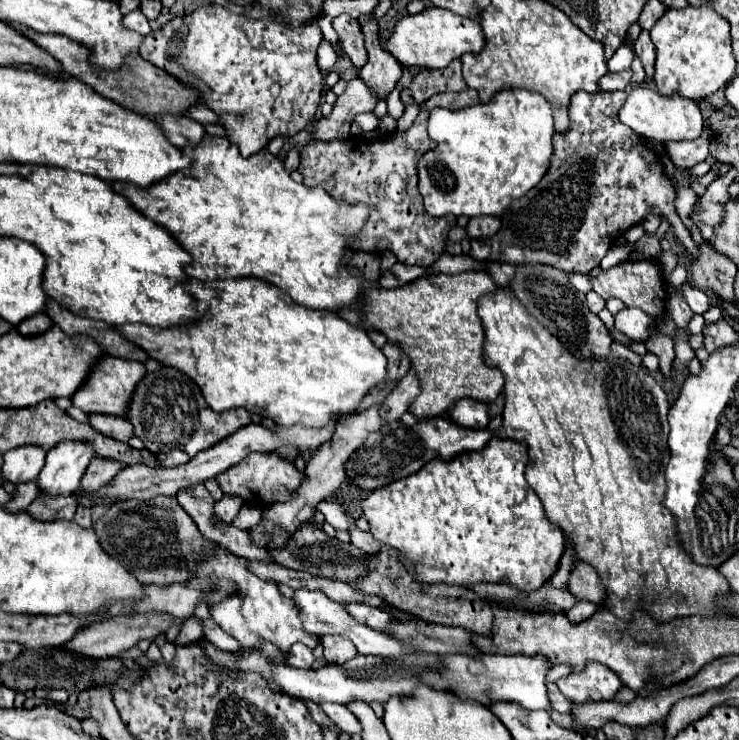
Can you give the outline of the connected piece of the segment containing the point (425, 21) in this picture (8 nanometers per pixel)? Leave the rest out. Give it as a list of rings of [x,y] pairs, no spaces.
[[[427,8],[421,14],[405,16],[395,24],[395,30],[387,44],[389,52],[403,64],[403,66],[427,66],[427,68],[445,68],[451,60],[461,58],[463,54],[479,54],[485,48],[485,34],[481,30],[481,24],[473,18],[457,16],[449,10],[441,8]]]

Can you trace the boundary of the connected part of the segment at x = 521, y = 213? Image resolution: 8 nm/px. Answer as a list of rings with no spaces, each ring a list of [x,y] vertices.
[[[581,92],[573,96],[573,104],[569,110],[571,126],[565,134],[553,136],[553,158],[551,168],[547,170],[545,178],[525,194],[525,198],[519,198],[513,202],[513,206],[505,212],[503,228],[493,238],[483,240],[471,240],[471,252],[469,256],[475,260],[491,260],[491,262],[507,262],[507,264],[547,264],[555,266],[565,272],[581,272],[589,274],[593,268],[597,268],[603,260],[603,256],[609,252],[611,242],[621,238],[631,226],[645,220],[647,214],[665,216],[671,226],[677,232],[677,238],[685,244],[685,248],[691,254],[697,254],[697,246],[687,232],[685,224],[681,222],[677,210],[675,210],[675,186],[665,174],[665,168],[657,156],[657,152],[651,148],[651,144],[639,136],[637,132],[629,130],[619,118],[617,112],[623,106],[627,98],[627,92]]]

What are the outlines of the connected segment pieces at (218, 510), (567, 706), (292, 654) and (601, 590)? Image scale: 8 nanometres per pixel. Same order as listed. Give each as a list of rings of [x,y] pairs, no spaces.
[[[225,494],[225,496],[215,504],[215,514],[217,514],[223,522],[233,522],[233,518],[237,516],[237,512],[241,510],[243,504],[245,504],[243,498]]]
[[[549,684],[549,700],[551,700],[553,710],[557,710],[557,712],[561,712],[561,714],[571,714],[571,712],[573,712],[575,702],[569,700],[567,696],[563,696],[561,690],[559,690],[555,684]]]
[[[293,644],[289,650],[289,666],[297,666],[297,668],[311,668],[313,664],[313,650],[305,644]]]
[[[579,562],[573,568],[573,578],[569,580],[569,590],[579,600],[589,600],[593,604],[601,604],[607,598],[607,590],[601,584],[601,576],[587,562]]]

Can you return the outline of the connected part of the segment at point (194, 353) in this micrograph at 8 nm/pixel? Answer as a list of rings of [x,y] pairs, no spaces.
[[[257,278],[225,282],[189,280],[187,290],[209,306],[205,318],[201,318],[197,326],[189,326],[189,330],[121,326],[121,334],[129,334],[137,346],[149,350],[151,358],[189,374],[189,378],[201,386],[207,404],[217,412],[245,408],[263,418],[271,418],[279,426],[303,424],[309,428],[325,428],[331,422],[337,424],[349,414],[355,414],[363,396],[389,378],[387,358],[365,330],[345,322],[331,310],[299,306],[289,294],[283,294],[281,288],[271,286],[269,282]]]

